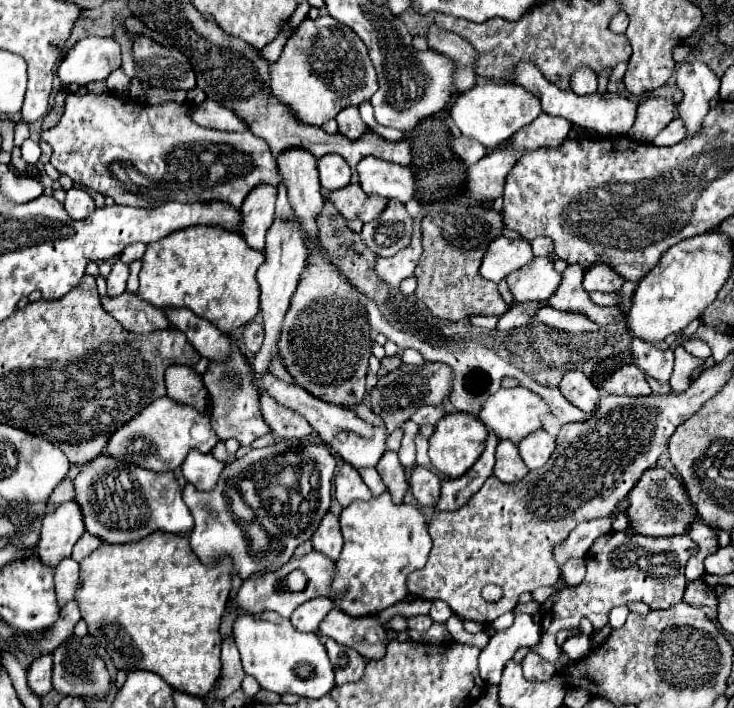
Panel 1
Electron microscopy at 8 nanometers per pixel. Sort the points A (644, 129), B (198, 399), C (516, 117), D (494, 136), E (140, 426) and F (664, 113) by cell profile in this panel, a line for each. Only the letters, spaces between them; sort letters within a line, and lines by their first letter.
A F
B
C D
E

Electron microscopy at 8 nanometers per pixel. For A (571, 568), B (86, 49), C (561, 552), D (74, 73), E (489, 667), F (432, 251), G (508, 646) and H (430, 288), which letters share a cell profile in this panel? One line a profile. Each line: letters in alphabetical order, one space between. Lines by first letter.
A
B D
C
E G
F H

